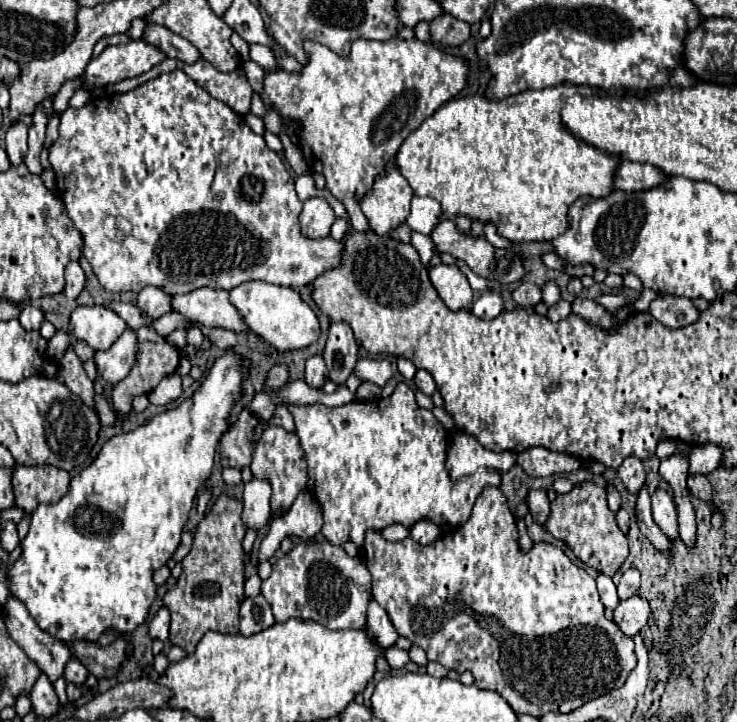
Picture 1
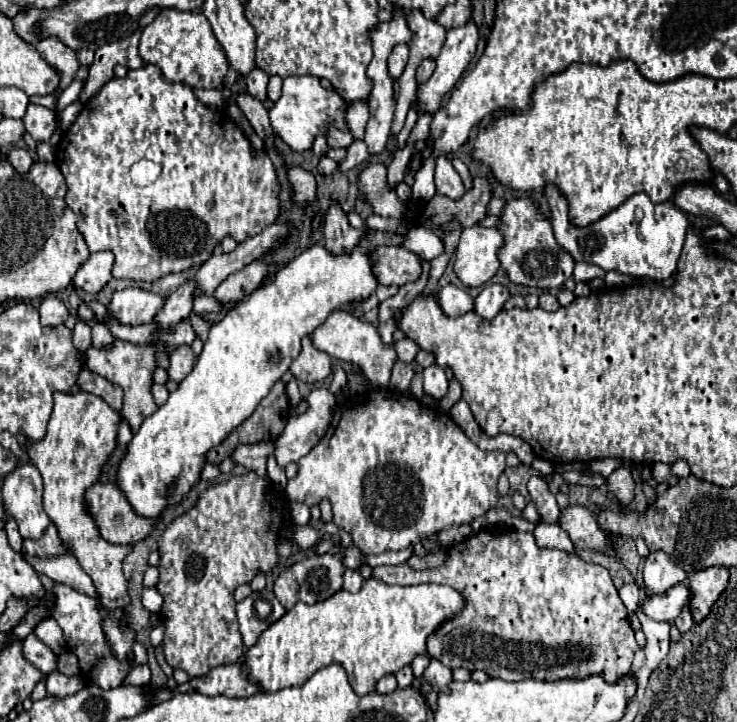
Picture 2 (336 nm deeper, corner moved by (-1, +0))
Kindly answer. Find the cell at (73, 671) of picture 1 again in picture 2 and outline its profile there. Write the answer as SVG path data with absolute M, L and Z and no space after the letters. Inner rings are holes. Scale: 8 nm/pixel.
M30 633L26 639L24 639L24 645L22 645L22 655L34 665L38 667L42 673L50 675L54 669L56 669L56 663L58 663L58 657L52 653L50 647L46 647L34 633Z

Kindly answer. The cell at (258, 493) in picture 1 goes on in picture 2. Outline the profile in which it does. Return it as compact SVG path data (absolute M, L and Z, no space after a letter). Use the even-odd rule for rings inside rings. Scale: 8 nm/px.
M314 389L306 397L308 409L302 415L290 417L282 435L276 439L276 459L278 465L286 467L292 461L304 457L330 427L334 415L334 395L328 389Z

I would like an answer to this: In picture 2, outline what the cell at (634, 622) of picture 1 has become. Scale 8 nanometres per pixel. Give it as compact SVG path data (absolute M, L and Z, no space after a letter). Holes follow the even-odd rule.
M678 583L662 595L650 595L644 605L644 613L656 621L674 621L680 615L682 607L690 603L690 599L690 587L686 583Z

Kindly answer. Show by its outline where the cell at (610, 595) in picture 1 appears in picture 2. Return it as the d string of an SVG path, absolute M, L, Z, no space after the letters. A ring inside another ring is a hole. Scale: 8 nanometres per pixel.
M634 583L632 585L624 585L618 593L620 593L620 599L624 601L628 613L632 613L632 611L638 609L638 601L640 601L640 589L638 589L638 585L634 585Z

